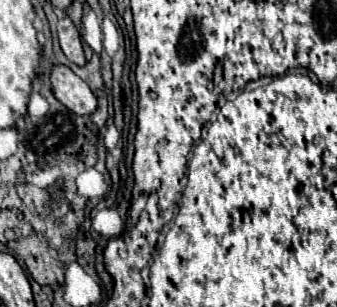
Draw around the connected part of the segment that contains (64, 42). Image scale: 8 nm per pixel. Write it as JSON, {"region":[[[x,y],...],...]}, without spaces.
{"region":[[[68,16],[58,20],[58,40],[70,62],[74,62],[78,66],[86,64],[84,50],[82,50],[82,38],[78,34],[78,28],[74,26],[74,22]]]}

